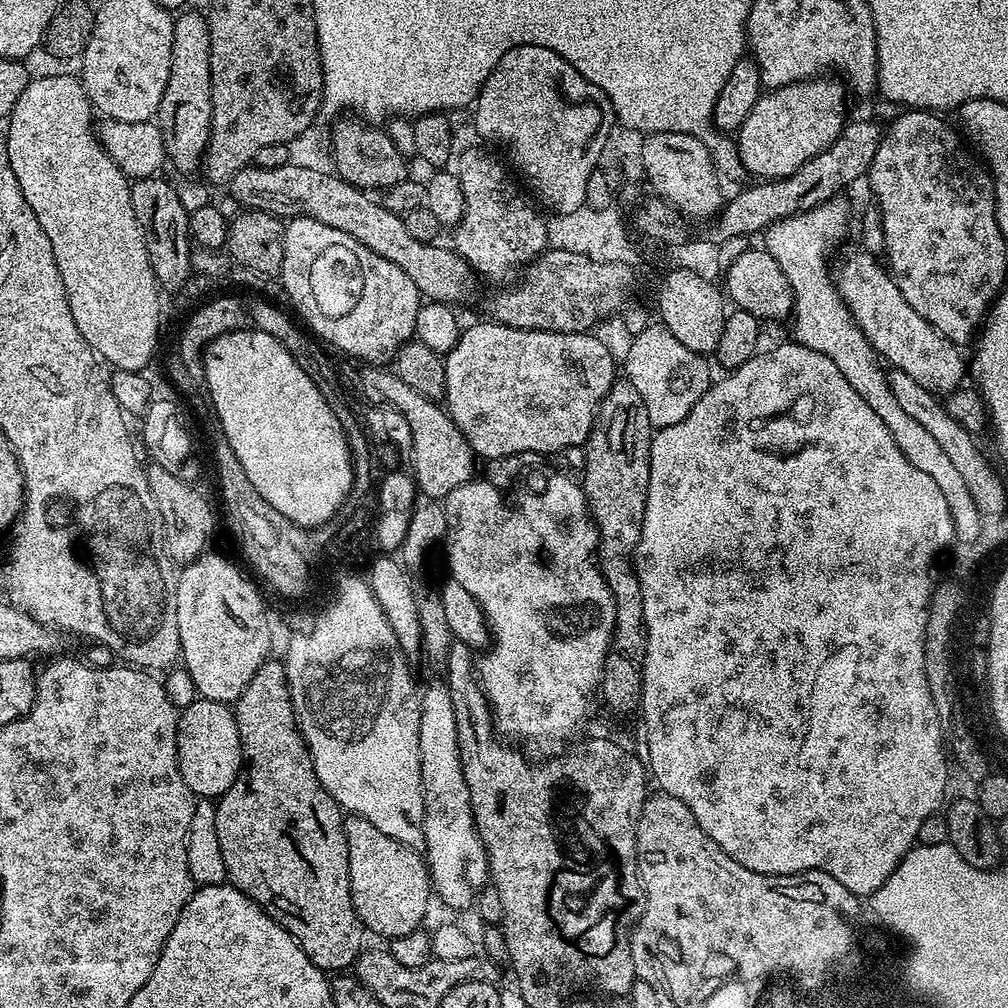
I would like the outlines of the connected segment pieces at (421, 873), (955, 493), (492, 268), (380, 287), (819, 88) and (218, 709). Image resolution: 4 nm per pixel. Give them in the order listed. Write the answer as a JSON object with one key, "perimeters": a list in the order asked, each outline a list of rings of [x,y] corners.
{"perimeters":[[[[349,815],[344,821],[344,833],[348,843],[350,894],[360,923],[369,933],[377,932],[385,938],[417,931],[428,912],[428,892],[430,894],[429,870],[425,857],[417,849],[408,848],[402,842],[382,834],[378,826],[366,822],[366,818],[361,816]]],[[[844,198],[827,200],[809,212],[795,212],[769,226],[763,233],[763,247],[772,255],[774,262],[782,266],[782,274],[786,274],[786,282],[790,282],[792,291],[792,324],[791,339],[795,343],[806,346],[810,350],[818,350],[818,354],[826,354],[858,395],[866,401],[866,406],[882,418],[886,430],[898,442],[898,450],[910,458],[918,470],[930,474],[930,478],[942,490],[946,498],[946,506],[950,506],[950,518],[959,528],[959,537],[972,541],[973,537],[986,531],[986,520],[974,506],[974,498],[970,498],[970,490],[966,490],[966,482],[954,462],[950,462],[946,450],[938,446],[933,435],[922,427],[913,416],[907,416],[898,406],[894,394],[888,385],[888,372],[879,356],[870,346],[866,334],[858,326],[858,322],[850,314],[846,302],[841,298],[836,288],[833,273],[828,273],[828,255],[839,246],[848,232],[848,204]]],[[[480,148],[466,149],[460,156],[458,175],[464,191],[464,217],[455,229],[457,232],[454,251],[463,256],[473,273],[481,277],[484,275],[488,280],[504,280],[515,268],[523,269],[549,247],[550,237],[545,217],[540,217],[528,205],[527,198],[516,189],[516,184],[508,177],[507,170],[490,153],[483,152]]],[[[291,217],[284,226],[284,246],[286,251],[282,254],[278,280],[284,283],[285,294],[296,307],[295,315],[305,325],[308,323],[326,343],[356,360],[365,360],[365,365],[384,366],[387,360],[388,363],[395,361],[399,348],[416,335],[415,319],[422,305],[420,291],[410,282],[410,274],[362,246],[358,238],[314,218]]],[[[822,75],[810,80],[799,80],[781,88],[765,91],[758,98],[758,102],[754,102],[754,110],[750,110],[746,122],[742,122],[740,131],[734,136],[740,161],[749,177],[771,182],[780,180],[783,176],[794,174],[803,164],[810,162],[810,158],[826,151],[842,134],[844,125],[849,119],[848,100],[844,97],[846,88],[839,79],[836,79],[837,81],[828,79],[836,78]]],[[[196,698],[193,704],[182,708],[176,721],[176,757],[186,786],[190,786],[190,790],[197,798],[219,798],[223,792],[230,790],[244,762],[235,711],[227,704],[203,698]]]]}

